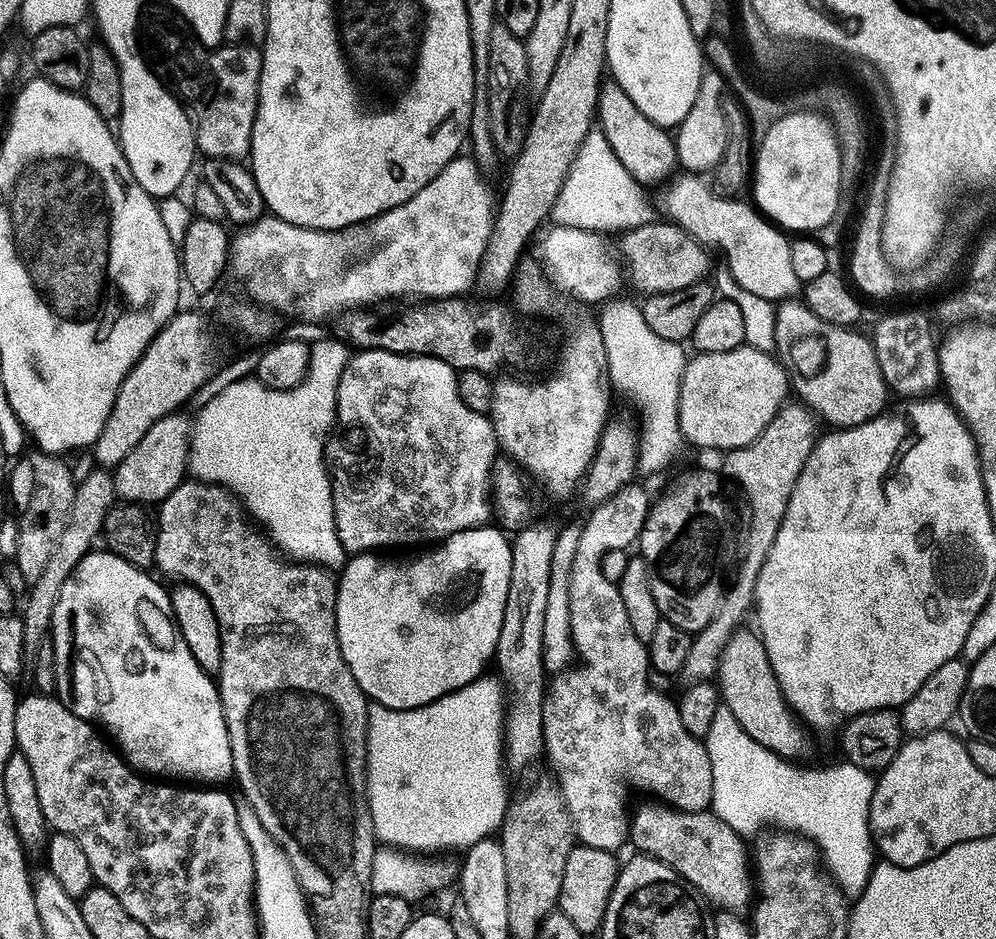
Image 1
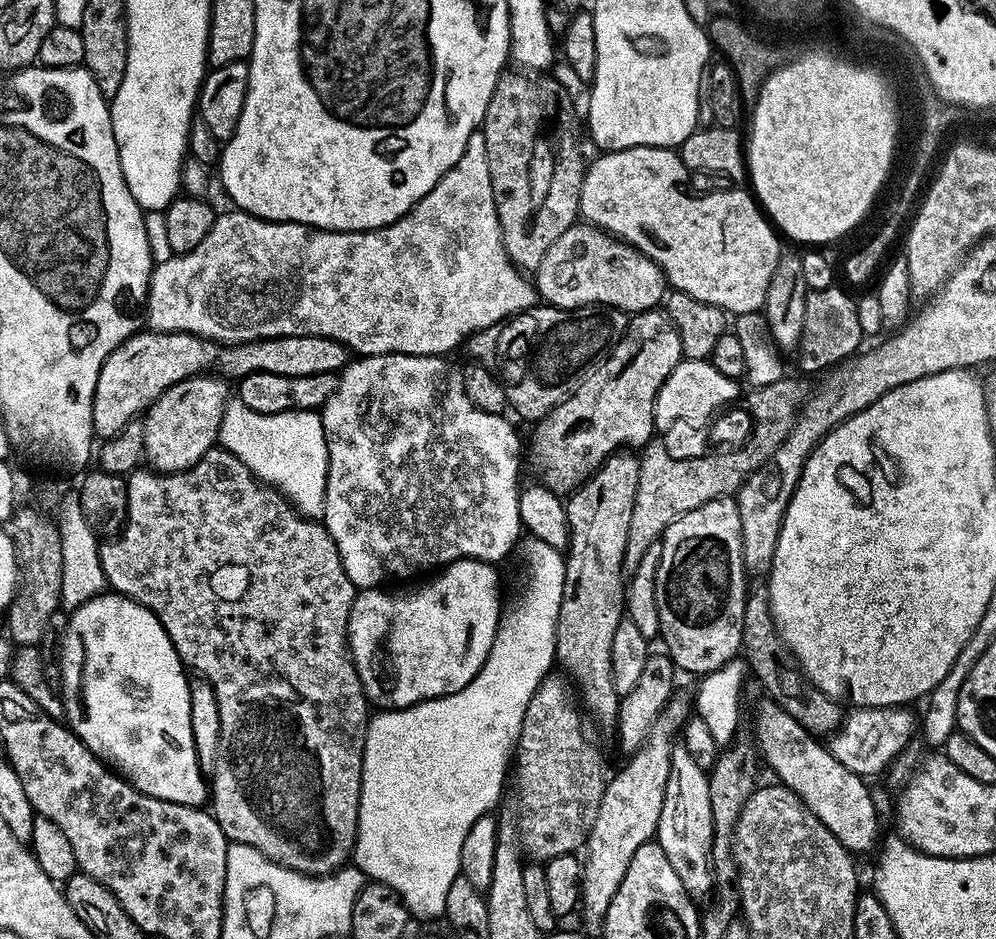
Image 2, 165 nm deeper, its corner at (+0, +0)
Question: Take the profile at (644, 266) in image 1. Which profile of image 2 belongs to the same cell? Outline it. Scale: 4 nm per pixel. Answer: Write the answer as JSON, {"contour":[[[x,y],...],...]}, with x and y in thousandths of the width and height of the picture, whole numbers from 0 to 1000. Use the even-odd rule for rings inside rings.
{"contour":[[[589,236],[574,239],[541,275],[536,306],[541,318],[556,328],[605,326],[638,334],[656,331],[669,315],[667,290],[652,273]]]}

